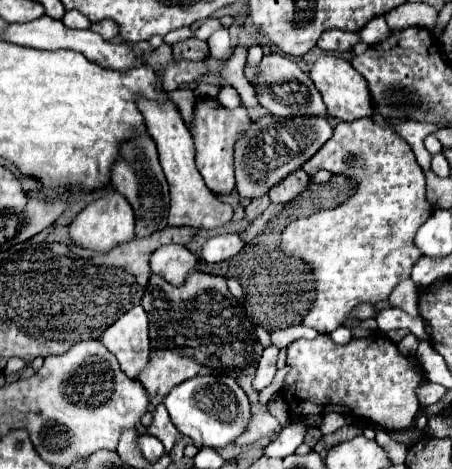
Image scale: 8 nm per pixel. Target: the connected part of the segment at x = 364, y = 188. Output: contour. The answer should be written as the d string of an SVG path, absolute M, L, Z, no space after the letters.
M370 118L340 122L334 128L332 138L312 156L310 162L302 166L302 170L306 170L309 175L318 172L320 168L356 180L356 192L334 210L322 210L288 222L280 232L278 248L286 256L300 258L306 266L310 266L310 274L314 276L316 284L316 298L312 300L312 308L302 316L302 324L326 334L342 326L358 304L386 302L394 286L410 276L412 266L420 258L420 252L414 246L414 234L432 216L432 206L426 200L424 174L422 168L418 168L412 148L392 128L382 128Z

